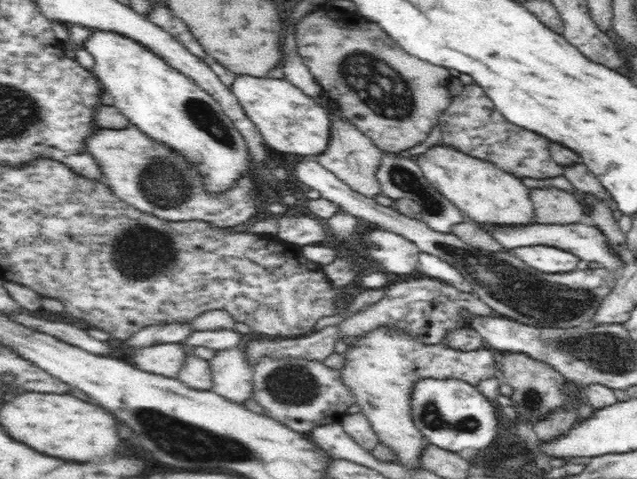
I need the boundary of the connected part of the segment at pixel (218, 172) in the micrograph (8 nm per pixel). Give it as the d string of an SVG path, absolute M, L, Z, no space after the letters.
M89 26L82 27L90 31L90 36L82 40L82 44L83 48L94 57L92 73L99 82L102 82L104 90L114 98L114 106L144 134L164 142L195 164L209 192L220 192L230 188L236 182L238 174L244 174L253 167L245 138L236 130L234 123L226 116L214 97L198 87L190 77L172 68L163 58L123 34Z

